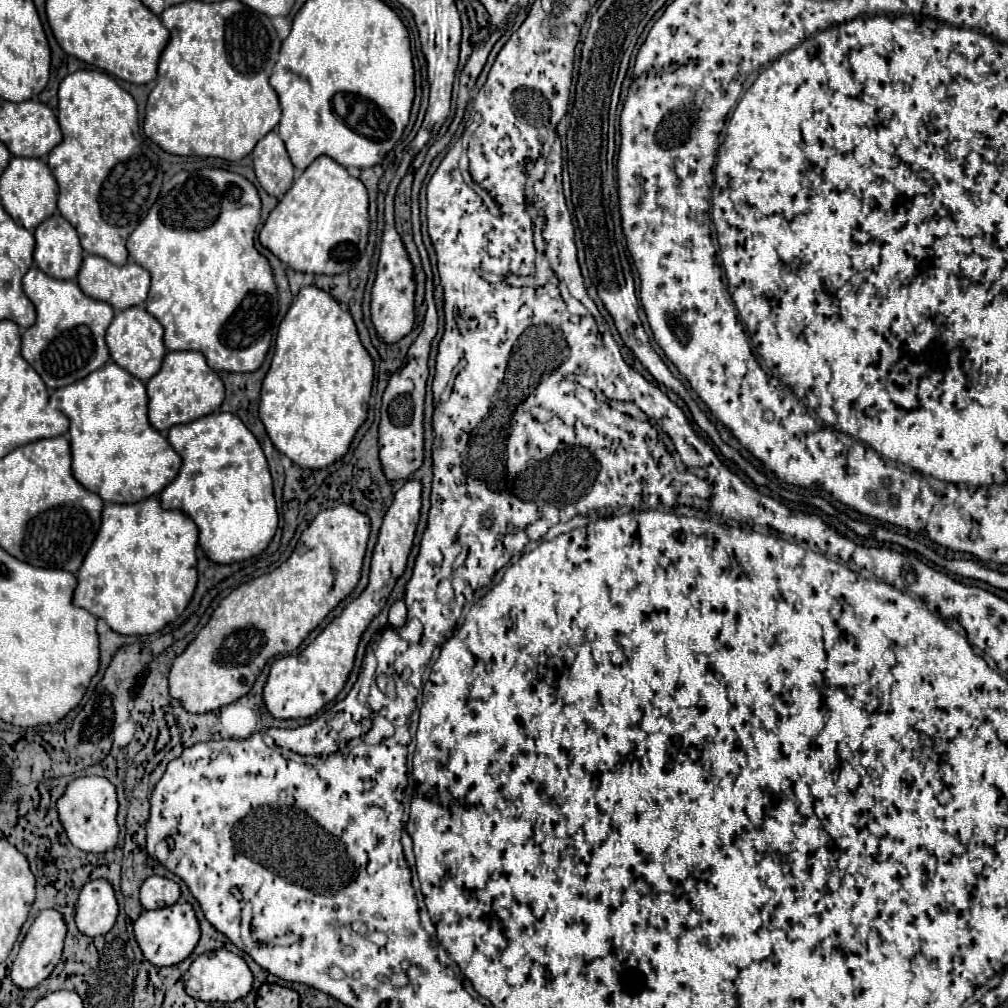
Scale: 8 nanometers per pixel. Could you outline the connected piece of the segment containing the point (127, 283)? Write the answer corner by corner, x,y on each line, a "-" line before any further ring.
87,255
83,259
81,271
77,275
77,283
79,283
81,291
85,295
89,295
91,299
109,303
115,311
123,311
123,309
141,305
145,301
145,297
147,297
145,291
149,291
149,273
141,265
137,265
137,263
127,263
123,267
117,267
117,265
109,263
103,257

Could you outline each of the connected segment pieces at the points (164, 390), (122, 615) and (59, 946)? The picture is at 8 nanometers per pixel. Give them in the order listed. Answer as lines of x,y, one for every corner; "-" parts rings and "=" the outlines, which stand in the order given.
171,351
165,355
157,375
147,381
149,395
149,423
157,431
167,431
179,423
191,423
203,415
217,411
225,397
223,381
205,363
199,351
=
157,497
141,503
105,503
101,527
77,573
73,605
103,619
115,633
149,635
175,621
197,585
197,525
183,511
161,509
=
47,909
47,911
41,911
33,925
29,927
23,943
21,943
21,949
13,961
13,967
11,967
11,981
15,987
19,989
33,989
37,987
41,981
45,981
51,971
55,969
55,965
59,963
61,959
61,951
63,951
63,939
65,939
65,921
61,919
61,913
53,911
53,909

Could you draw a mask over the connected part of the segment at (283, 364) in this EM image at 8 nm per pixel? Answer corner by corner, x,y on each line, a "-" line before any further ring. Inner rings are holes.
303,287
279,325
273,361
261,387
259,417
275,449
303,469
323,469
335,463
347,453
357,429
367,417
371,385
373,361
359,341
349,311
343,311
329,293
317,287

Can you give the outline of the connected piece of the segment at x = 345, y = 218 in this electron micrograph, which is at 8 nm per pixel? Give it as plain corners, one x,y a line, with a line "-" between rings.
317,157
269,213
259,243
299,273
341,275
355,267
369,235
367,189
337,161

